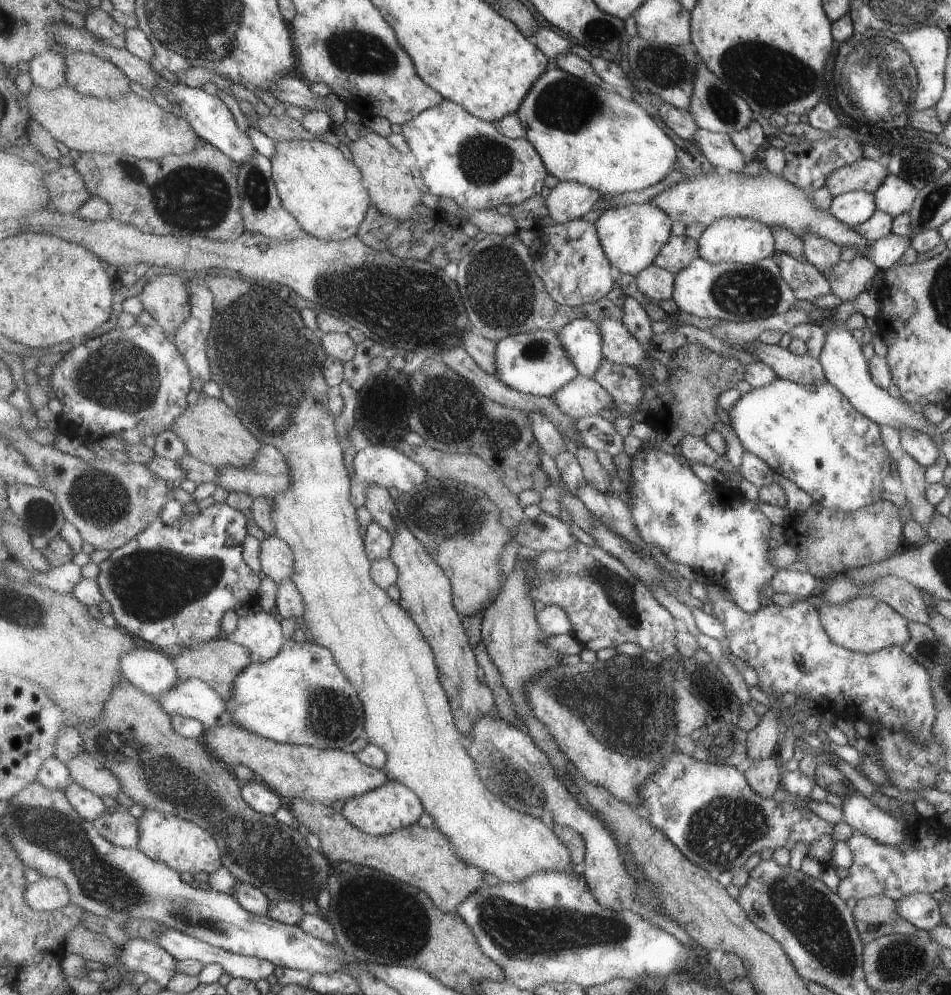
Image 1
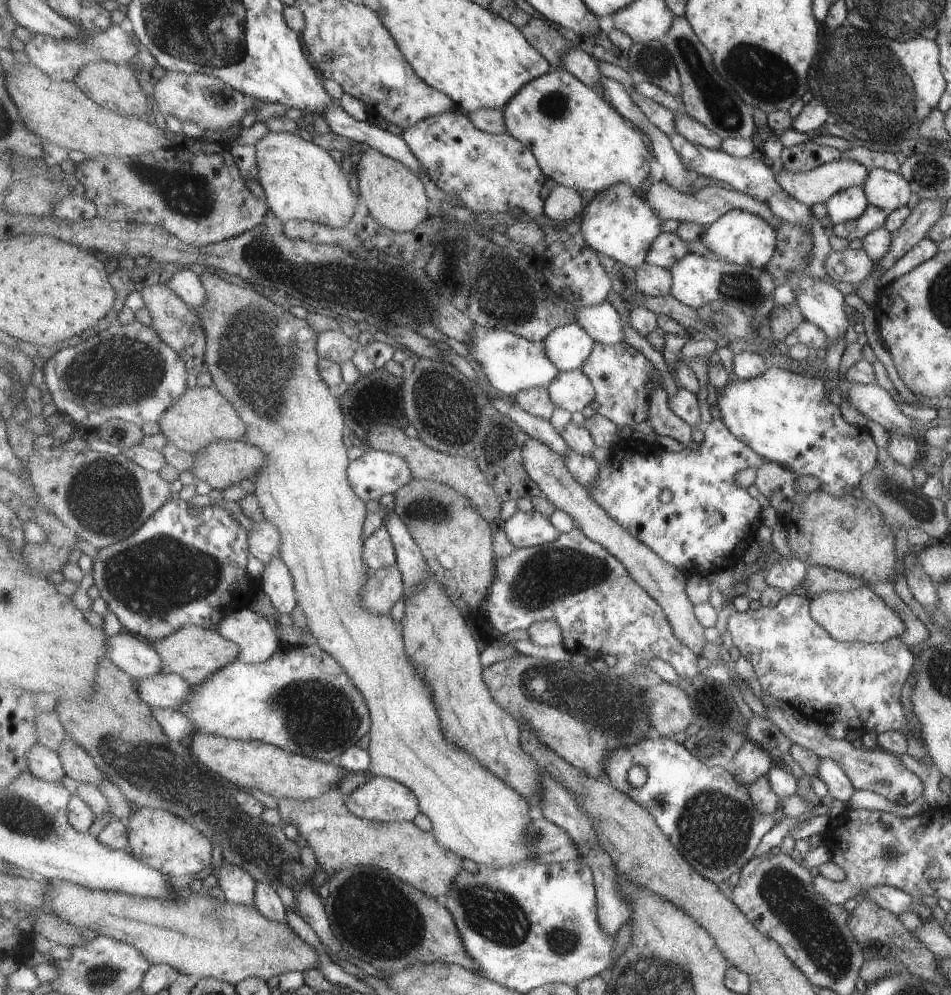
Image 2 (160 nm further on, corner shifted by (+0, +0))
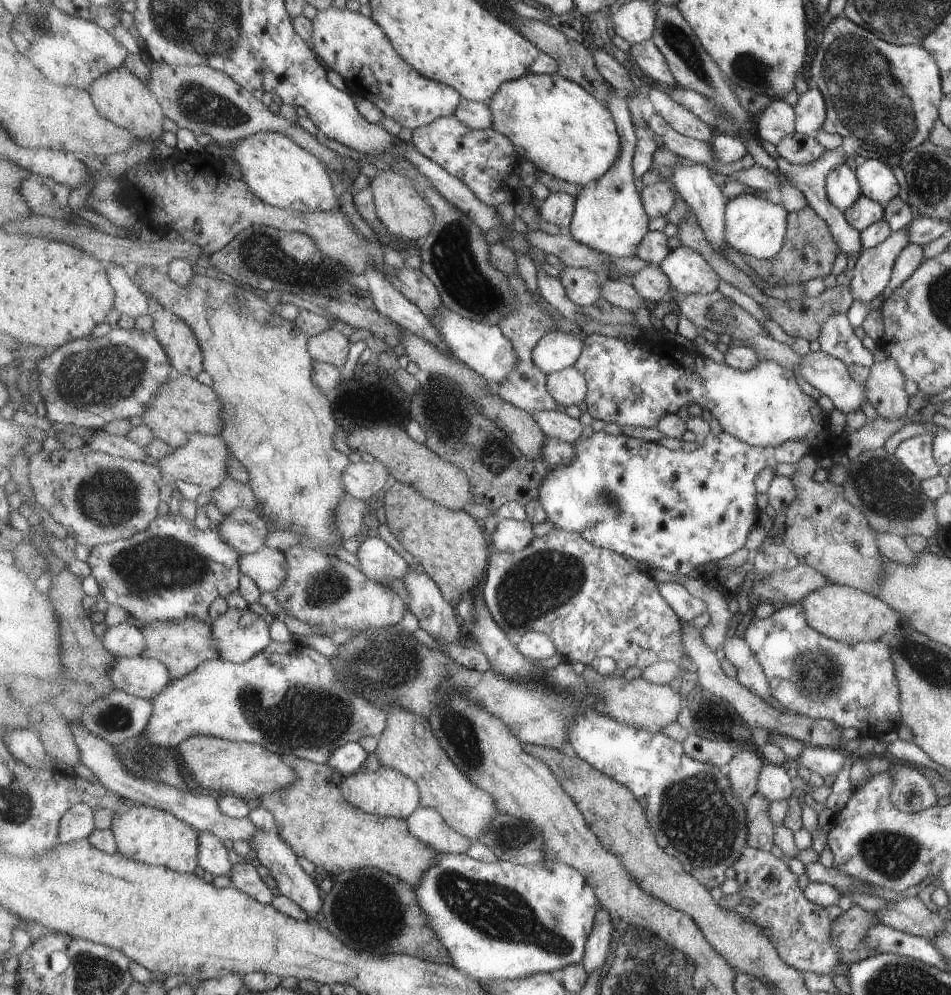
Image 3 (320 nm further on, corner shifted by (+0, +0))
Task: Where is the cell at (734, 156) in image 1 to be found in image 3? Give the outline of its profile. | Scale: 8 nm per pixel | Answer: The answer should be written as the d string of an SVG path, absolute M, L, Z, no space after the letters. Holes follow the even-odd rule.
M659 89L646 90L655 112L659 113L669 124L682 135L708 142L711 146L716 135L712 126L703 122L692 110L686 106L670 100L667 91Z

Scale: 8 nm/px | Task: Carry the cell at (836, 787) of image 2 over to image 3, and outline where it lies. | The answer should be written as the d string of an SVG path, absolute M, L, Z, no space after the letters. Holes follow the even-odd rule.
M805 746L796 756L796 765L805 766L811 773L825 776L835 776L844 765L845 755L842 749L830 749Z

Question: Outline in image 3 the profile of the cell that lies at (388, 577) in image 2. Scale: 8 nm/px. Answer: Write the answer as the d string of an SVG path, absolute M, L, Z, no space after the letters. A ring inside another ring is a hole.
M293 545L282 550L288 560L288 582L275 592L280 606L294 618L329 630L361 630L397 624L405 616L405 602L385 584L372 581L361 569L321 549Z

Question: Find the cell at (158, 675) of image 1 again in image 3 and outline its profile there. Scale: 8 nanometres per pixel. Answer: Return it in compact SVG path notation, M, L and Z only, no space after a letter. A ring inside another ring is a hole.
M127 621L108 627L102 641L117 657L136 657L147 648L143 631Z

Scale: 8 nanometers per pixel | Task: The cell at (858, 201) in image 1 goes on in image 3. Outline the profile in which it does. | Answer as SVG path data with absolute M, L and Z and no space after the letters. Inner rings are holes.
M845 163L829 170L824 180L824 187L829 202L841 212L860 196L856 172Z

